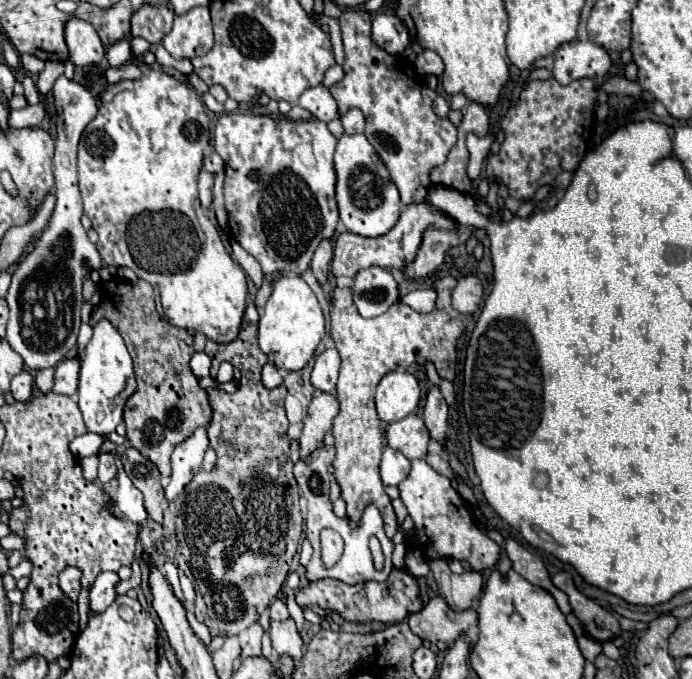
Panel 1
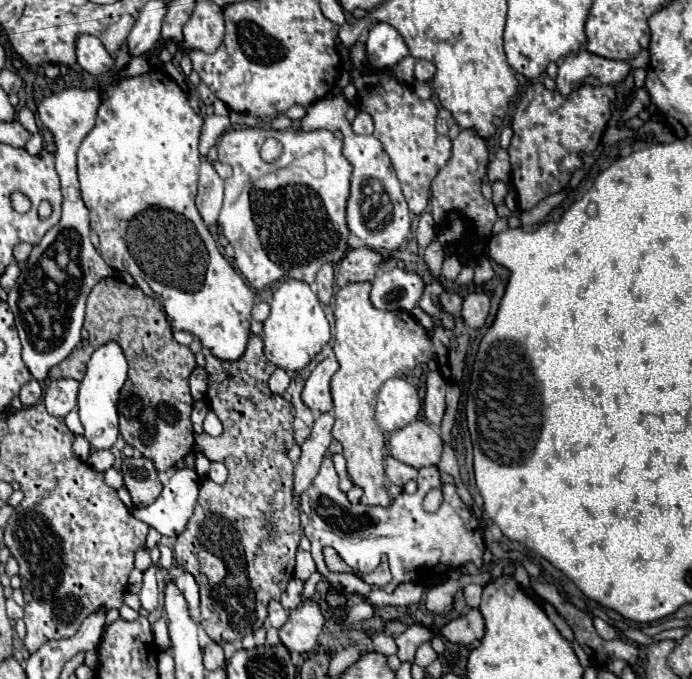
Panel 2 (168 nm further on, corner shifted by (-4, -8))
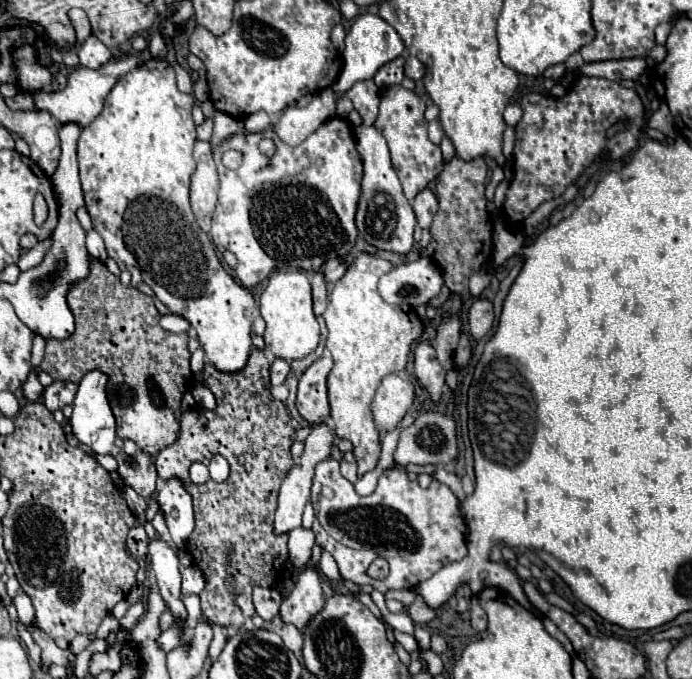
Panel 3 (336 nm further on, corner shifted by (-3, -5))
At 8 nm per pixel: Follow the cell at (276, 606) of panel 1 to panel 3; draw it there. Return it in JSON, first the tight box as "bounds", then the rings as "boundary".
{"bounds":[252,587,282,619],"boundary":[[[254,587],[252,593],[252,603],[256,613],[262,619],[274,619],[278,615],[280,603],[282,603],[282,595],[276,589],[264,589],[264,587]]]}

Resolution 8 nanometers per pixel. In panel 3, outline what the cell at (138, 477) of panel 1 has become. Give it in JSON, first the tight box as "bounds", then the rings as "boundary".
{"bounds":[116,451,158,499],"boundary":[[[120,451],[116,455],[116,461],[118,461],[118,473],[128,487],[132,487],[144,499],[154,495],[158,475],[148,453],[136,451],[134,455],[126,455],[124,451]]]}

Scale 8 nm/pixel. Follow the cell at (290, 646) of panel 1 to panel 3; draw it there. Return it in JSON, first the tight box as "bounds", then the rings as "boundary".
{"bounds":[280,565,322,629],"boundary":[[[306,565],[294,583],[294,589],[280,605],[280,615],[284,623],[292,623],[298,629],[322,609],[322,587],[320,587],[320,571],[314,565]]]}

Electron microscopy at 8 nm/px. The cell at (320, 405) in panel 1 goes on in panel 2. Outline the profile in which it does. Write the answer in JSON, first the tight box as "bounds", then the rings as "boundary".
{"bounds":[293,412,335,498],"boundary":[[[329,412],[319,414],[311,428],[309,438],[303,442],[299,462],[295,464],[295,490],[293,490],[295,498],[299,498],[301,492],[307,490],[307,486],[319,472],[319,464],[325,458],[325,452],[331,444],[333,424],[335,424],[335,418]]]}

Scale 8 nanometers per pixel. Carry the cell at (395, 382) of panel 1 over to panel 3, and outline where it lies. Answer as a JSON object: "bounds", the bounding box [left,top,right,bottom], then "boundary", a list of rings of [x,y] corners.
{"bounds":[372,375,414,433],"boundary":[[[386,375],[372,401],[372,415],[378,431],[388,433],[398,427],[414,401],[414,387],[398,375]]]}

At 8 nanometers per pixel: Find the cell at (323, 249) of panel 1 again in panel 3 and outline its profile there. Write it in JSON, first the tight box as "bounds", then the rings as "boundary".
{"bounds":[312,273,328,317],"boundary":[[[314,273],[312,275],[312,301],[314,301],[314,313],[316,313],[316,317],[326,311],[326,305],[328,305],[328,297],[326,295],[328,293],[326,293],[324,275],[322,273]]]}

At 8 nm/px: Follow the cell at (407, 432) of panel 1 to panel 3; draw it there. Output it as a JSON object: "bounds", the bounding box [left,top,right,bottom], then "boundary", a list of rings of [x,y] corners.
{"bounds":[394,411,458,465],"boundary":[[[422,411],[420,417],[400,433],[398,449],[394,453],[396,463],[400,465],[448,465],[458,455],[458,441],[456,441],[456,423],[452,417],[438,413],[438,411]]]}

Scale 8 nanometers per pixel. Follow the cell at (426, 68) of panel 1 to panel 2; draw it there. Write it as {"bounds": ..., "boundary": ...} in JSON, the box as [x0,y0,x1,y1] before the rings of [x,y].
{"bounds":[415,60,435,82],"boundary":[[[417,60],[415,64],[415,78],[421,82],[429,82],[435,76],[435,64],[429,60]]]}

